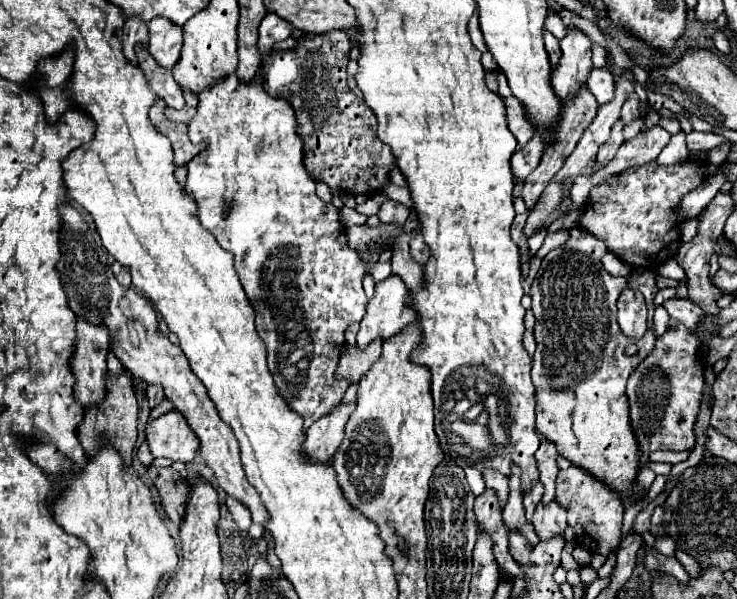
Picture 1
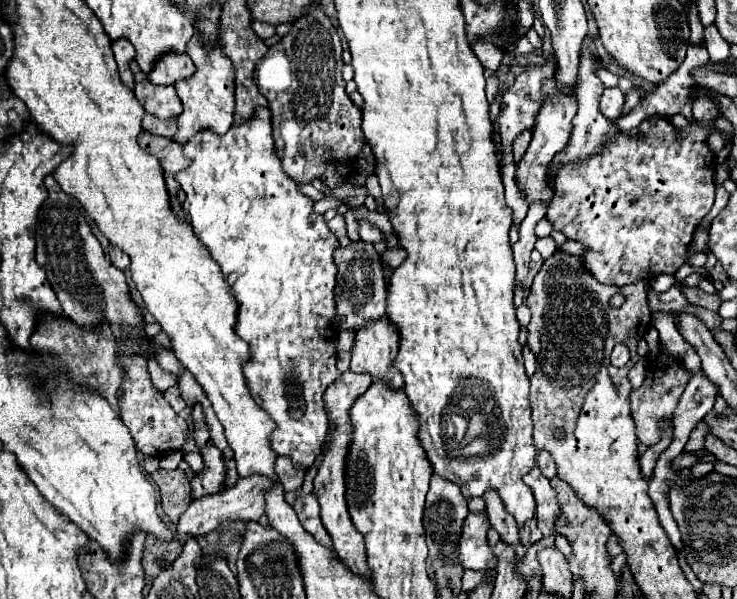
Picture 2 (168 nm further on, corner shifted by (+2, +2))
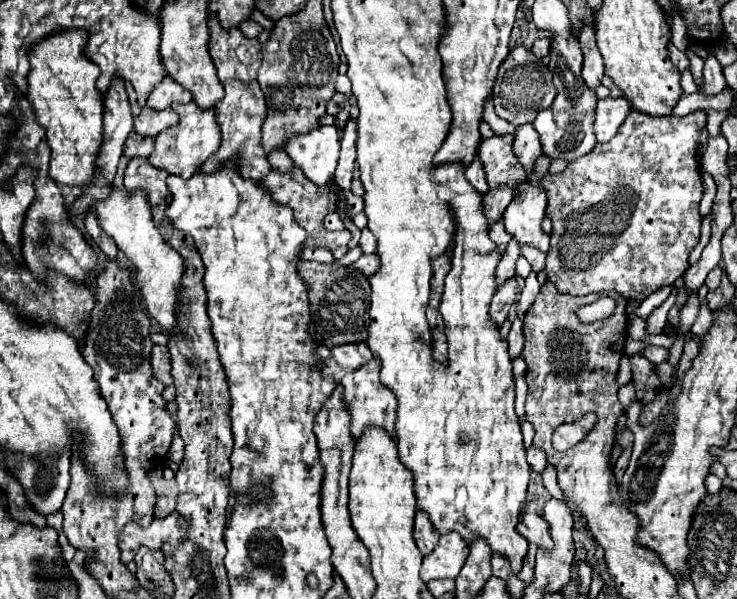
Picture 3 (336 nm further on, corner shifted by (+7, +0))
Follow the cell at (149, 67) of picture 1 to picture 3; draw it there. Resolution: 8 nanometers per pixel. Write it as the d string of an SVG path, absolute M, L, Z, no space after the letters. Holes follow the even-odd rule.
M125 82L127 94L129 94L129 102L133 108L133 118L135 118L135 132L143 134L143 136L157 136L161 130L165 130L167 126L175 126L179 122L175 110L165 108L165 110L153 110L149 106L139 106L137 98L135 98L135 90L133 86L129 86L129 82Z

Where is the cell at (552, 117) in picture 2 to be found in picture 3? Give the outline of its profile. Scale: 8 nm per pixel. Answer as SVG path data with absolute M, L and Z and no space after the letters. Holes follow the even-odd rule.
M545 154L539 156L533 164L533 172L527 174L527 178L523 182L517 184L517 196L513 198L513 202L507 206L505 214L503 214L503 222L507 232L511 232L519 244L531 244L535 248L539 248L541 252L549 252L550 238L547 234L543 234L541 230L541 220L545 218L545 206L547 206L547 192L541 188L541 180L543 176L549 174L549 166L551 166L551 158L547 158Z

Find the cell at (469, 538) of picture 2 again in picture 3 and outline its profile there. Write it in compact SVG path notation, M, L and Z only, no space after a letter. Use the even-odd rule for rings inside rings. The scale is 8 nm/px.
M449 532L435 546L433 554L425 556L421 566L421 578L425 582L435 578L457 578L465 560L469 558L469 544L461 534Z

